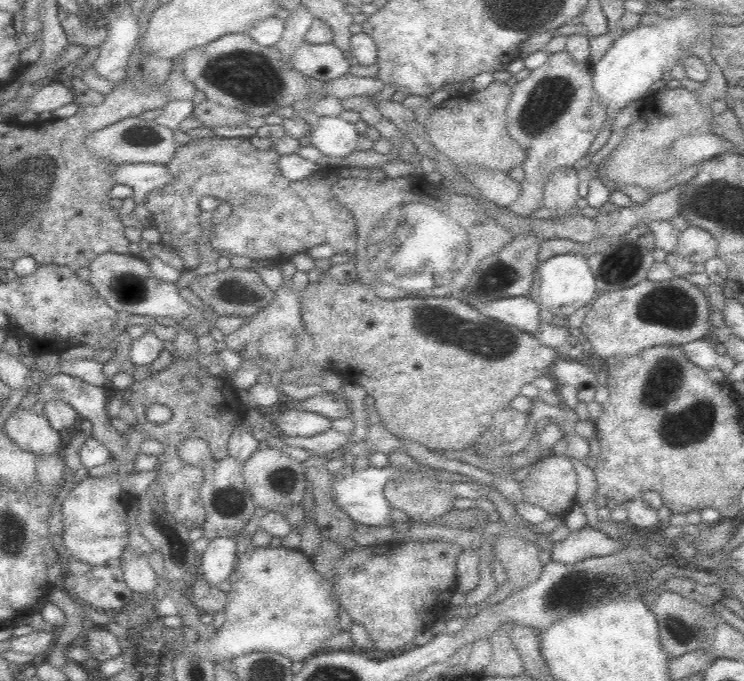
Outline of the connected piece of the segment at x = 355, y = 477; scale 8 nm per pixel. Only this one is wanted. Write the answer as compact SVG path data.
M384 466L384 468L366 467L362 470L354 469L350 476L342 476L334 483L334 499L336 504L348 513L348 516L356 525L370 526L372 528L391 524L389 515L393 508L389 506L388 498L385 498L384 487L390 479L395 479L403 473L401 468Z

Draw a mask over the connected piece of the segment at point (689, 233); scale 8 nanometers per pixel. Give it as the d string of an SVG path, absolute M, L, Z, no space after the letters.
M690 225L678 238L676 253L688 258L694 265L704 264L717 256L717 241L702 228Z

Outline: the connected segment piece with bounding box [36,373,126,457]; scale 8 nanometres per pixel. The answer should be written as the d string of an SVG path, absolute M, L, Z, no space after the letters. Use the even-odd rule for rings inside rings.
M58 373L48 376L45 382L40 384L36 403L39 403L38 406L41 406L46 401L66 401L66 403L70 403L79 418L89 420L93 424L91 436L98 440L98 442L105 444L109 448L112 457L124 454L124 450L126 450L126 439L124 439L124 434L116 431L116 429L110 425L110 419L108 415L106 415L107 397L106 394L104 394L103 386L94 386L76 377Z

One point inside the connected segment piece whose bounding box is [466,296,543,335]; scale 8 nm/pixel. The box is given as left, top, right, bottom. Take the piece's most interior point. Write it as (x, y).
(522, 312)

